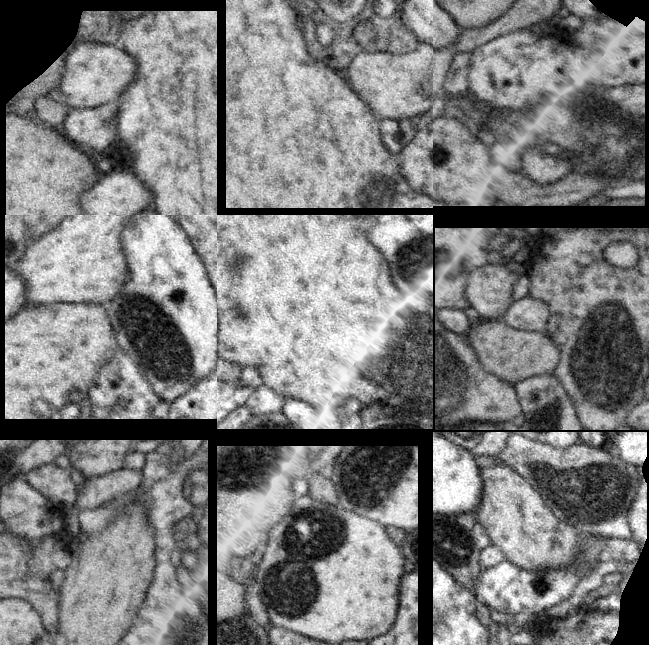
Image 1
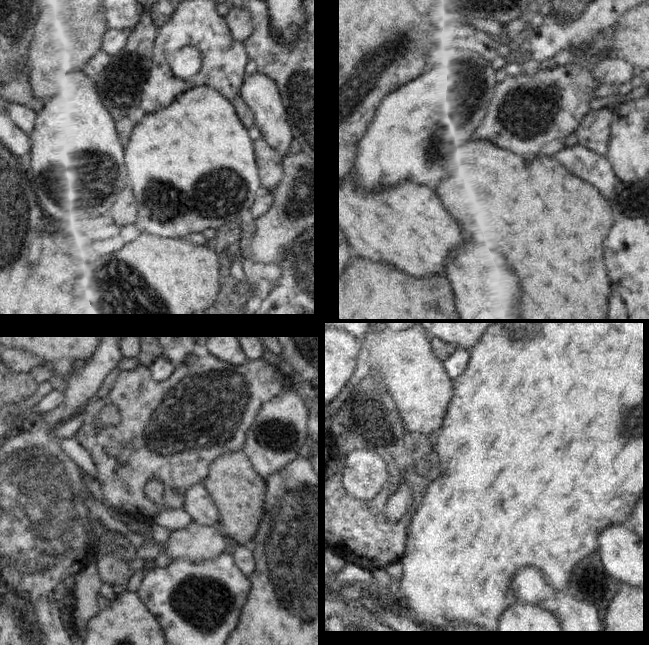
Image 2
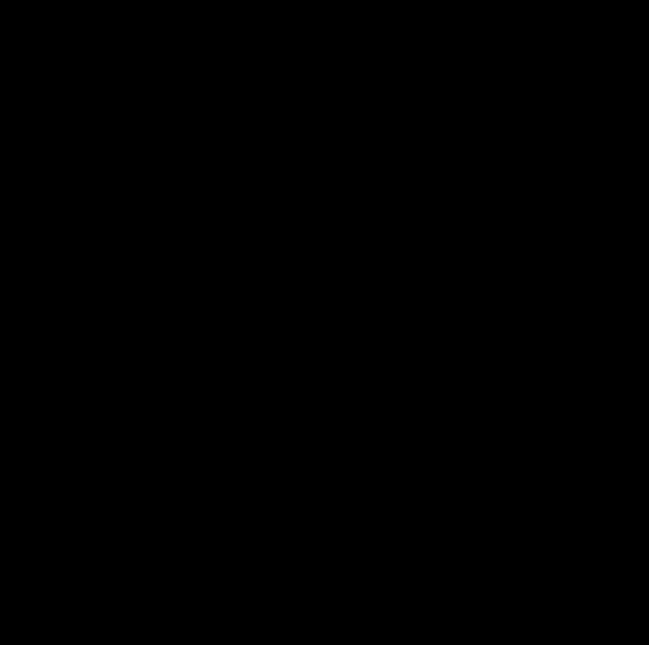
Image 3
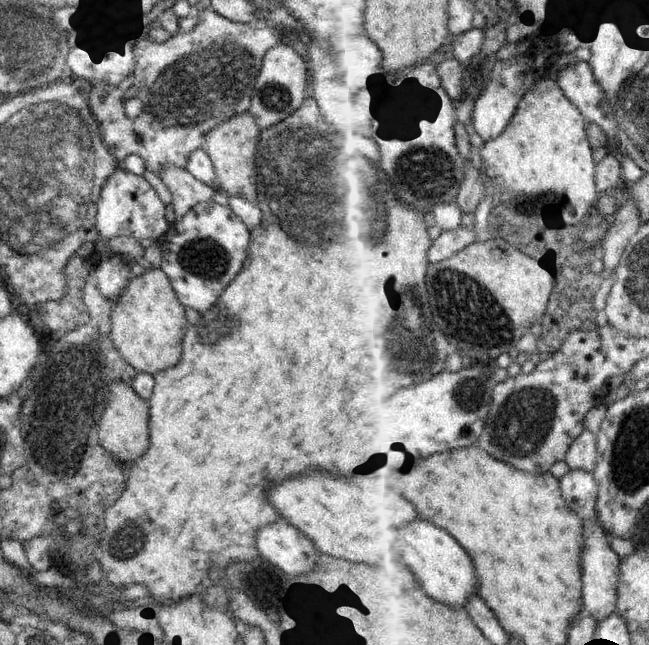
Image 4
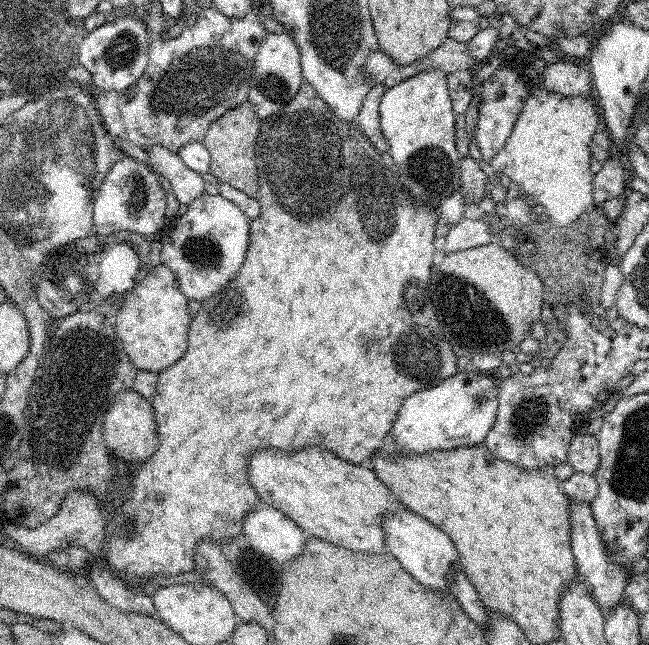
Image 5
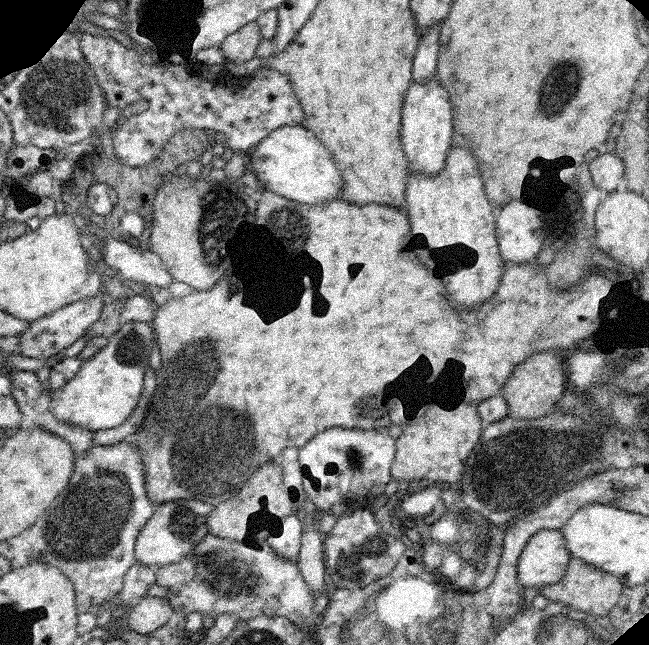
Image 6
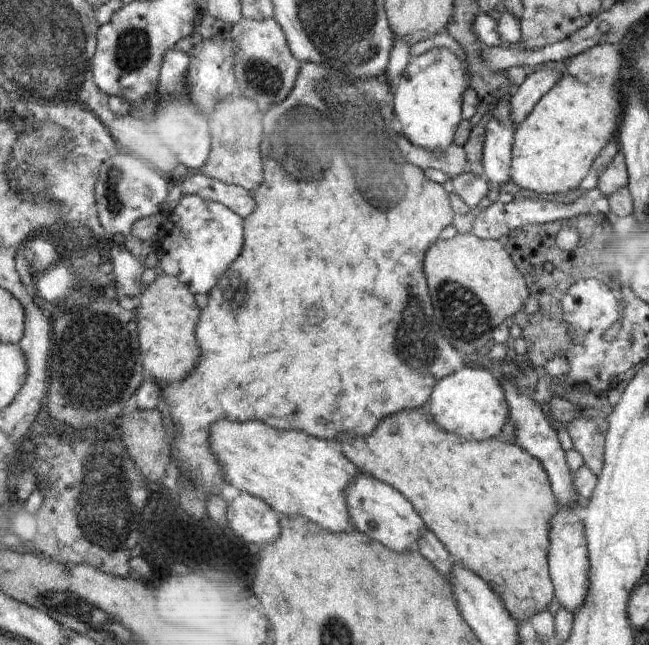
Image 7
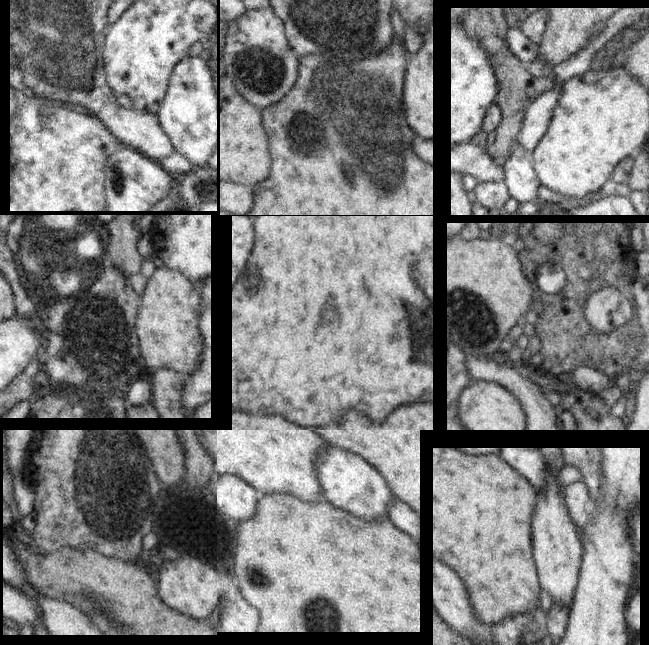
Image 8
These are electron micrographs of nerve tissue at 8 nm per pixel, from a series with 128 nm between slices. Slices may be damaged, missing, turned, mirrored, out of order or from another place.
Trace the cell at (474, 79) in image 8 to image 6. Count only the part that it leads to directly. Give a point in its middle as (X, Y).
(104, 392)

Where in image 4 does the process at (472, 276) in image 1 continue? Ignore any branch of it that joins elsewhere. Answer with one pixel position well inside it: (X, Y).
(186, 192)

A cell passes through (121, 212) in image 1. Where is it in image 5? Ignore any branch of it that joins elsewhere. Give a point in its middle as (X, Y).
(267, 531)

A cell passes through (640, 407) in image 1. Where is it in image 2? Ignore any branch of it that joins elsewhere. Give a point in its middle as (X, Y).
(224, 344)

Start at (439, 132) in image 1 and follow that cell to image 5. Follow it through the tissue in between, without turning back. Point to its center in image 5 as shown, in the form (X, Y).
(152, 327)

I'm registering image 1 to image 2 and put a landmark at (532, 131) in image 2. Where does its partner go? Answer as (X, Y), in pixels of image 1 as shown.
(102, 410)

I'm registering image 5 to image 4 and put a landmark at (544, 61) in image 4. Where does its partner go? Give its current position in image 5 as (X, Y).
(544, 67)

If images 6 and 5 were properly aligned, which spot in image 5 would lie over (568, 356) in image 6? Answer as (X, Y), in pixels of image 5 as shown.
(136, 480)

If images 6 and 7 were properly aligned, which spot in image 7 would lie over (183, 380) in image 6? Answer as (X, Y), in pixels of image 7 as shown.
(377, 179)

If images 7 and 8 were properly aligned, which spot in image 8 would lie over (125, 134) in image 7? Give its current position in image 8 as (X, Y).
(135, 130)

